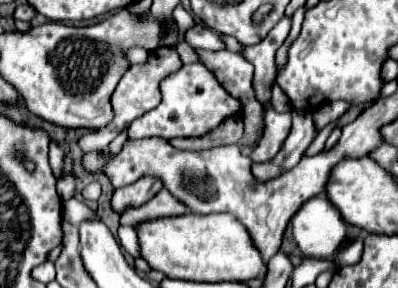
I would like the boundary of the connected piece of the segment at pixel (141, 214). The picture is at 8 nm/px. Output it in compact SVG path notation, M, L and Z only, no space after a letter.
M161 190L159 194L155 194L151 198L149 204L139 206L139 208L135 208L131 212L135 212L135 214L129 216L129 212L125 212L121 216L121 224L125 224L125 226L137 226L143 220L165 218L165 216L179 216L179 214L185 214L189 210L187 210L187 206L183 206L183 202L177 202L177 198L171 196L169 190Z

